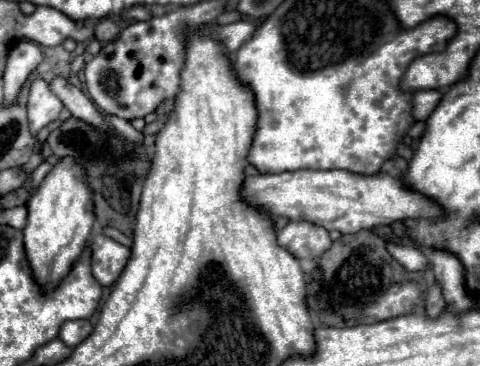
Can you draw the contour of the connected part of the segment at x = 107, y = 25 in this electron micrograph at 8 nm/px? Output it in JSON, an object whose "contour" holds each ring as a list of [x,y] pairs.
{"contour":[[[104,20],[104,22],[100,22],[98,26],[96,26],[96,32],[94,32],[94,36],[100,40],[100,42],[112,42],[116,36],[118,36],[118,32],[120,32],[120,28],[118,28],[118,24],[116,22],[112,22],[112,20]]]}

